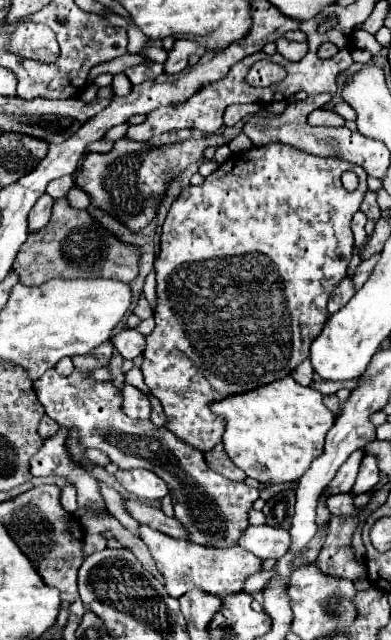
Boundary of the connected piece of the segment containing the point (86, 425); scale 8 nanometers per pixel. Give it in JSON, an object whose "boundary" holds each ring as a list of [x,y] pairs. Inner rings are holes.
{"boundary":[[[53,368],[33,382],[33,390],[49,418],[63,428],[77,430],[81,448],[105,452],[121,470],[147,468],[163,478],[173,496],[175,516],[189,530],[191,542],[225,548],[233,546],[241,530],[247,528],[247,510],[259,498],[259,490],[213,472],[205,464],[203,454],[181,442],[171,430],[157,428],[151,420],[129,418],[121,410],[121,390],[111,382],[99,382],[87,370],[73,370],[69,376],[63,376]]]}

